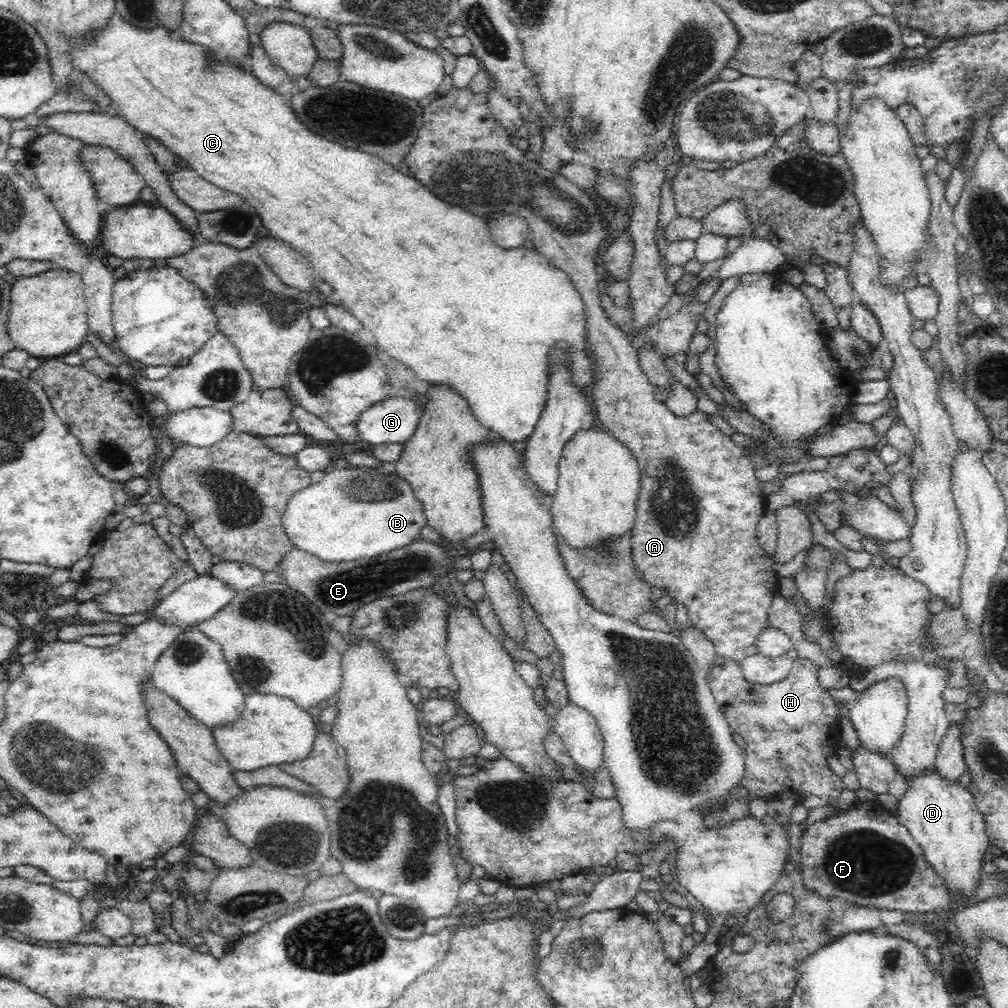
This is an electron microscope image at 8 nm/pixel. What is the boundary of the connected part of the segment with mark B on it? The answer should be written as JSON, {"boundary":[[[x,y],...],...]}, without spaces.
{"boundary":[[[348,467],[334,469],[320,482],[292,494],[280,523],[292,548],[308,551],[322,561],[346,562],[408,546],[418,537],[426,519],[422,503],[404,479],[380,474],[372,467]]]}

